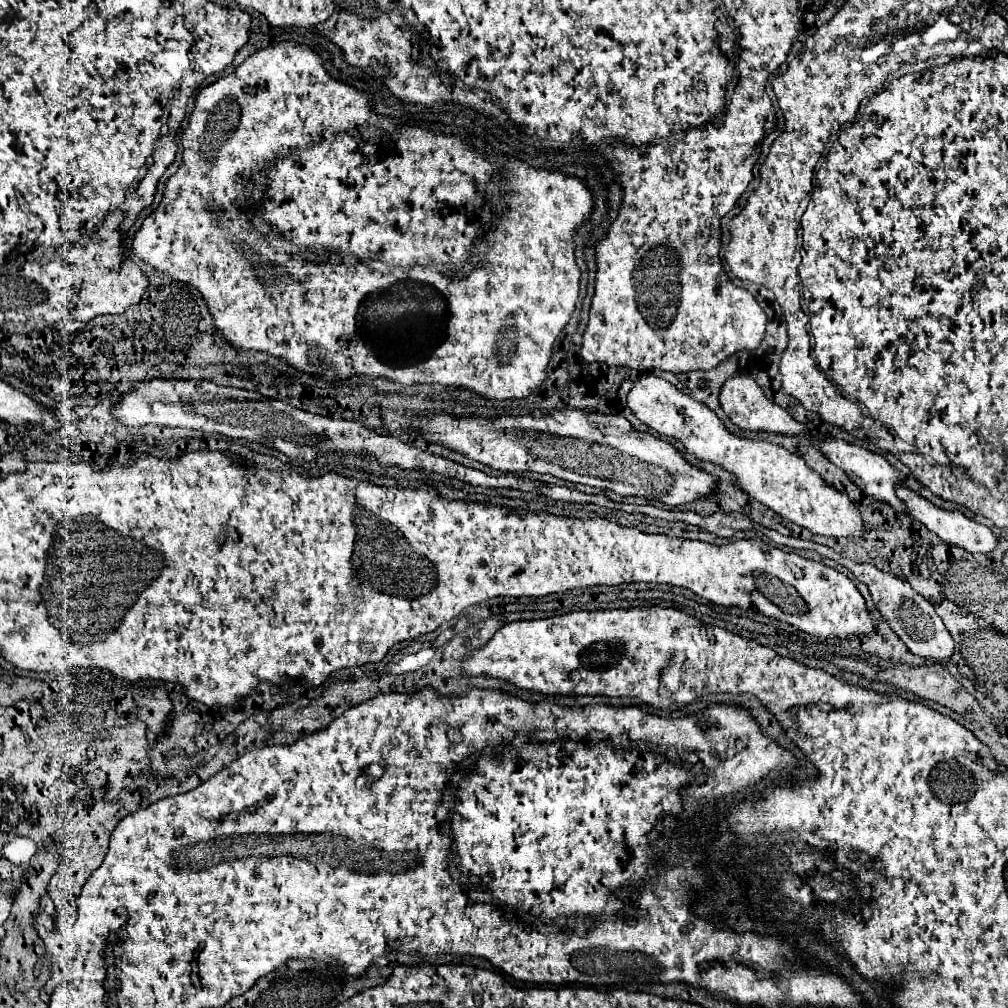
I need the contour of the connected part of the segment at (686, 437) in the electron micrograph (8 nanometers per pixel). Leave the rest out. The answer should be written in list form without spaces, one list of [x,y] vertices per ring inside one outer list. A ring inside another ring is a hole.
[[[644,376],[630,390],[628,408],[634,416],[656,430],[662,436],[672,436],[684,444],[684,448],[698,456],[700,460],[714,462],[736,476],[738,486],[752,496],[754,500],[766,504],[776,514],[794,524],[808,528],[820,536],[850,536],[856,538],[860,530],[864,530],[860,522],[860,512],[852,506],[846,494],[832,490],[832,486],[824,486],[824,480],[806,466],[806,462],[790,454],[784,446],[768,444],[762,440],[748,440],[730,434],[720,418],[704,404],[696,402],[692,396],[680,392],[670,382],[658,376]]]

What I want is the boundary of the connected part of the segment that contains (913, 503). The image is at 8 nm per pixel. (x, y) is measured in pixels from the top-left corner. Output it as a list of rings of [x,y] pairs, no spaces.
[[[902,486],[900,490],[896,490],[896,494],[900,494],[900,498],[904,498],[904,502],[908,502],[908,508],[912,510],[912,518],[916,518],[918,522],[922,522],[928,530],[932,530],[934,534],[940,536],[940,540],[944,540],[946,544],[950,546],[960,546],[968,552],[992,552],[996,546],[998,546],[998,538],[994,536],[994,532],[984,526],[984,524],[978,524],[970,518],[966,518],[962,512],[954,510],[954,512],[948,512],[948,510],[942,510],[942,508],[936,508],[932,502],[928,502],[926,498],[922,498],[920,494],[916,494],[914,490]]]

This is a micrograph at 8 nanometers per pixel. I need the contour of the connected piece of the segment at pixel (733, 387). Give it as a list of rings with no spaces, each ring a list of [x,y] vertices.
[[[734,376],[726,380],[720,392],[720,404],[726,416],[742,430],[754,430],[754,432],[762,430],[762,432],[774,432],[774,434],[786,434],[786,436],[806,436],[806,438],[810,436],[810,430],[804,424],[796,422],[784,408],[768,400],[760,390],[760,386],[748,376]]]

